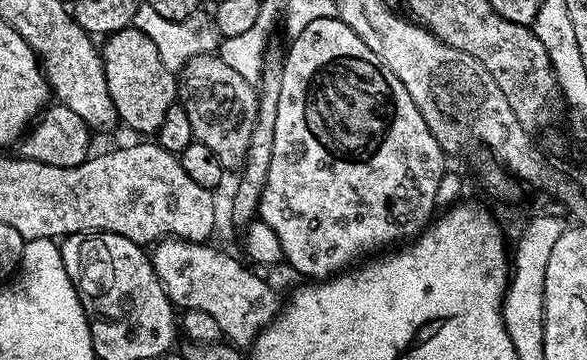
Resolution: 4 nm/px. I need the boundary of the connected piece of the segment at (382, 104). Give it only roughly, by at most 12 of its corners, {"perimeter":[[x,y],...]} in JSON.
{"perimeter":[[338,17],[283,55],[258,218],[305,279],[415,239],[446,153]]}

